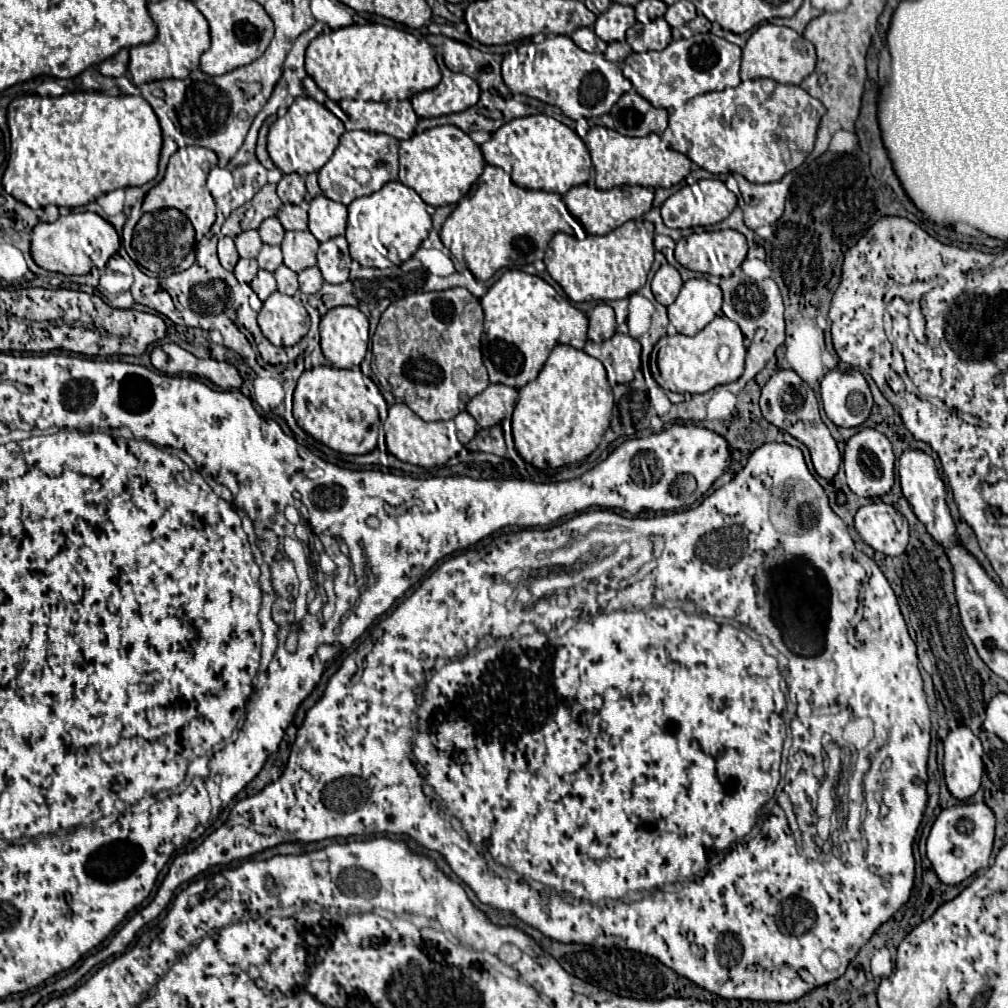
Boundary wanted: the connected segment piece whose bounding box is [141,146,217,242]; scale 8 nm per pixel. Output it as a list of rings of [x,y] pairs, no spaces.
[[[187,146],[187,148],[177,150],[169,160],[165,178],[147,192],[141,210],[157,212],[159,208],[175,208],[175,210],[183,212],[183,216],[187,216],[187,220],[191,220],[191,228],[195,228],[195,240],[199,242],[211,230],[211,226],[215,222],[215,214],[217,214],[213,196],[205,186],[207,174],[215,166],[217,166],[217,154],[209,148]]]

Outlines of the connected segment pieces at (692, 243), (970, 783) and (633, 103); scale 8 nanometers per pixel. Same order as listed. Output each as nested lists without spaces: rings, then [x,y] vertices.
[[[717,230],[717,232],[693,232],[685,238],[681,238],[675,246],[675,258],[681,266],[703,272],[703,274],[713,274],[713,276],[731,276],[735,268],[741,266],[747,254],[747,240],[743,240],[741,232],[735,230]]]
[[[961,724],[949,732],[943,746],[945,746],[943,768],[947,788],[955,798],[965,800],[973,796],[981,786],[983,774],[981,740],[971,732],[969,726]]]
[[[627,92],[611,110],[615,130],[623,136],[647,136],[651,132],[663,134],[667,128],[667,110],[651,106],[637,92]]]

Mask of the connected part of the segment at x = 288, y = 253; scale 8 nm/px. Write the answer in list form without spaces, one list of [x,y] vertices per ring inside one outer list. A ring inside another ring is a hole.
[[[309,230],[287,232],[285,240],[281,244],[283,258],[285,258],[283,264],[299,274],[309,266],[315,266],[317,248],[319,248],[319,242],[315,240],[315,236]]]

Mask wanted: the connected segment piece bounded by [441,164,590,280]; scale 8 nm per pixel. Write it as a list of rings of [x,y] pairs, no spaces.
[[[487,164],[479,180],[471,186],[467,196],[457,204],[457,208],[445,220],[441,228],[441,242],[445,244],[445,248],[451,250],[455,258],[457,258],[457,248],[461,248],[463,262],[469,266],[473,276],[477,280],[489,280],[499,268],[513,268],[513,266],[533,264],[535,260],[541,260],[545,256],[549,240],[557,232],[564,232],[568,235],[574,233],[577,240],[584,240],[590,235],[583,224],[571,214],[571,210],[563,202],[563,196],[553,194],[553,192],[543,192],[543,190],[521,188],[509,178],[507,172],[503,172],[497,166]]]

